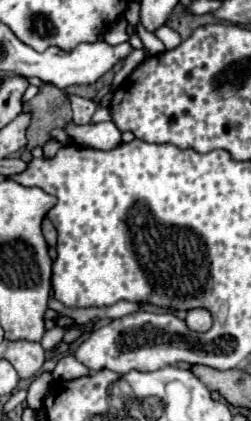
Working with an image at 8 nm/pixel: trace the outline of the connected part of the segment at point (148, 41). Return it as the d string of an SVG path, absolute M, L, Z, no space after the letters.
M140 22L137 25L137 31L144 47L150 55L158 55L165 51L164 44L155 36L155 34L147 31Z

